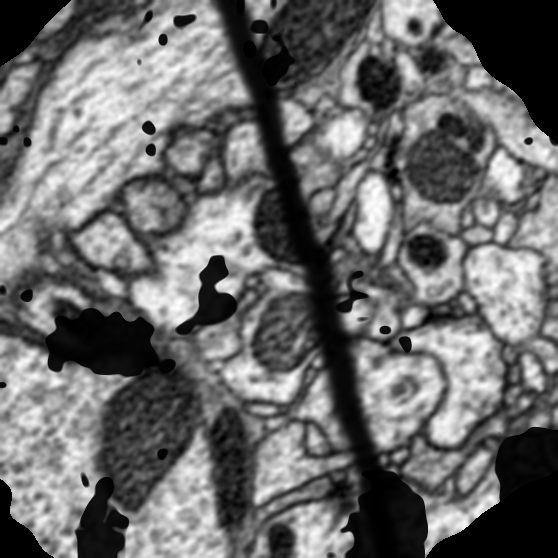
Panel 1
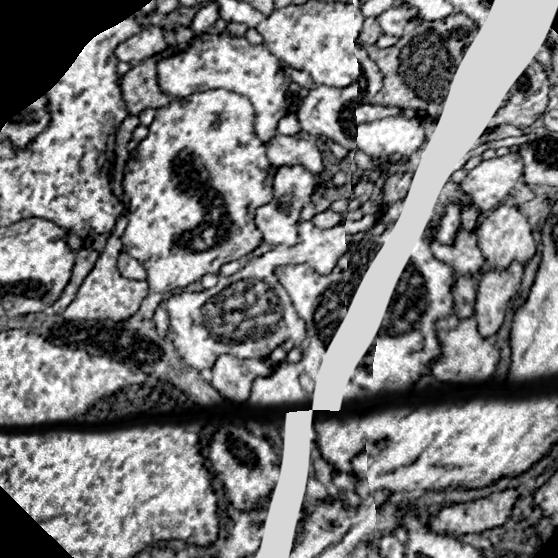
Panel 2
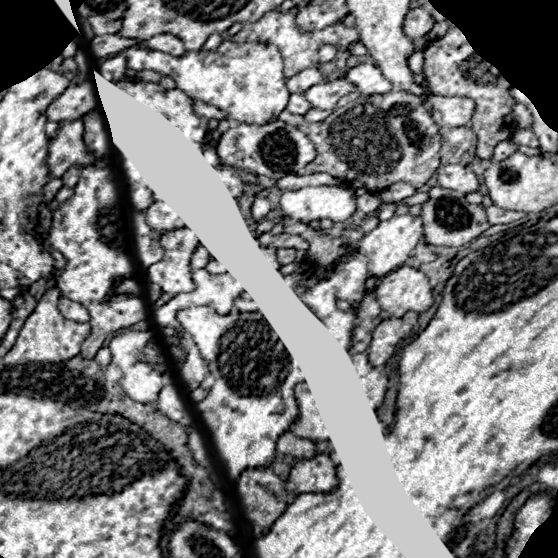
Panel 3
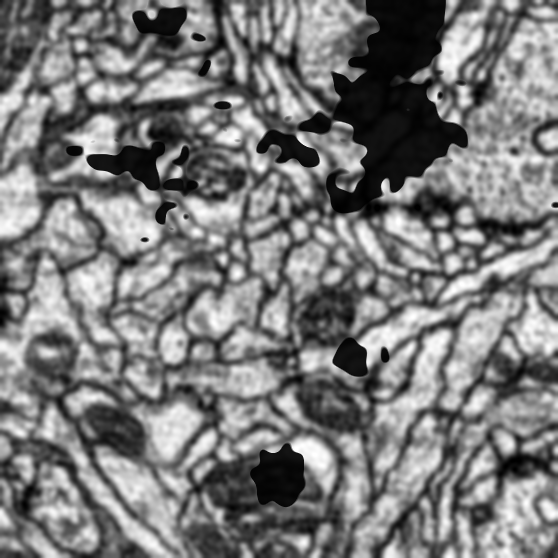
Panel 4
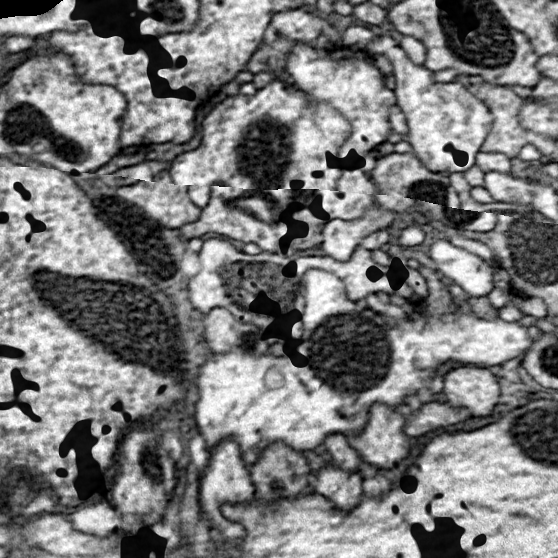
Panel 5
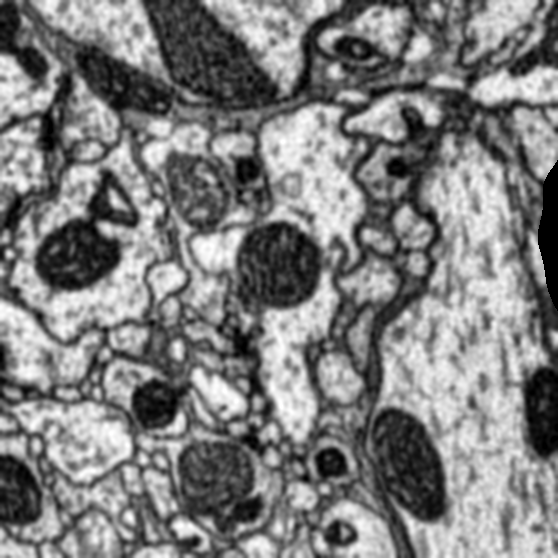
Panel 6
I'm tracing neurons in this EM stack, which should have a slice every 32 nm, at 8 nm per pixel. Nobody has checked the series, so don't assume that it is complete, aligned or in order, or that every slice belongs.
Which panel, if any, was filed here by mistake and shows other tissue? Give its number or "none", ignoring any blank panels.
4

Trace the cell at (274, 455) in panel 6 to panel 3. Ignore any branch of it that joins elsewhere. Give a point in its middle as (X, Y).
(398, 190)

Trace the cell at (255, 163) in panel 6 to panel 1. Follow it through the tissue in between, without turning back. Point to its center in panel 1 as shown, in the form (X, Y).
(217, 341)

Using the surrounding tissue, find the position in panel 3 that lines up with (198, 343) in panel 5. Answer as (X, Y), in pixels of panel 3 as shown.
(172, 428)

